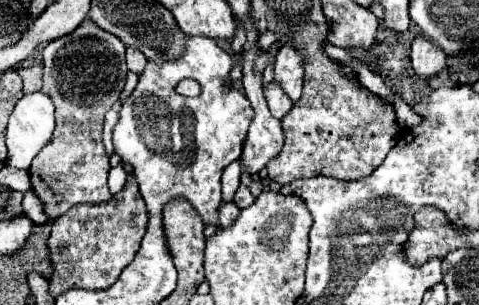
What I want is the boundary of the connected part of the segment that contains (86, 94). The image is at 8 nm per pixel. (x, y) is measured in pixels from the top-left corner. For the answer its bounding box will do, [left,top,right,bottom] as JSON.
[30,20,126,220]

